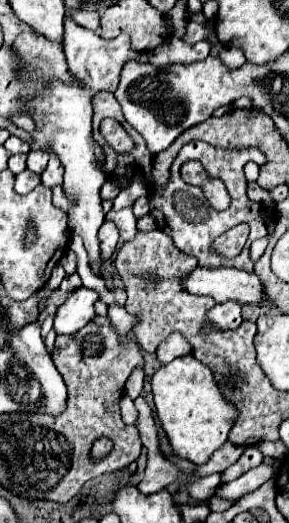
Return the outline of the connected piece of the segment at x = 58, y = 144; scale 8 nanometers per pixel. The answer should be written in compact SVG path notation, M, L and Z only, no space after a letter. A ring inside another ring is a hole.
M68 17L64 23L64 53L68 61L68 71L78 83L62 83L58 79L52 79L44 91L34 93L32 97L24 97L24 107L34 121L34 131L30 133L34 141L32 151L52 149L60 159L64 167L62 191L68 199L74 201L74 205L68 209L68 227L72 233L84 239L90 267L96 273L102 273L98 229L104 223L104 211L100 205L100 189L106 183L108 175L102 167L104 151L92 137L92 97L100 91L114 93L120 81L122 67L128 61L148 63L148 55L136 53L132 49L132 43L128 41L128 35L122 33L112 40L102 39L98 37L98 33L76 25L72 17Z

